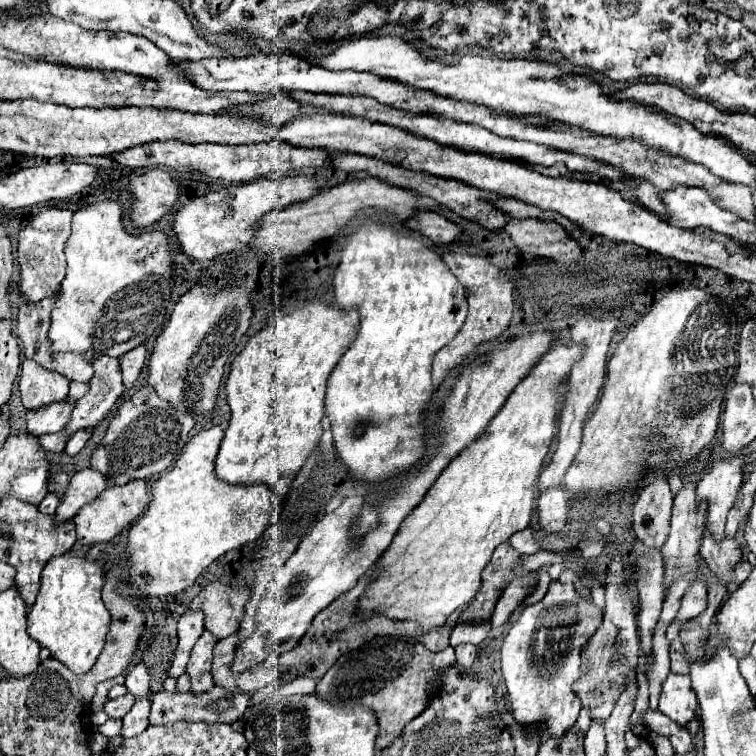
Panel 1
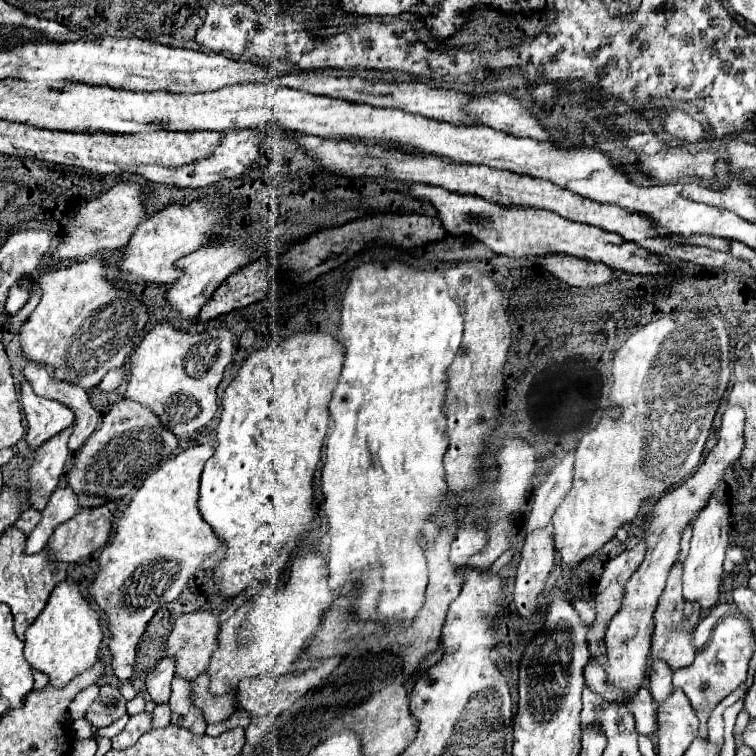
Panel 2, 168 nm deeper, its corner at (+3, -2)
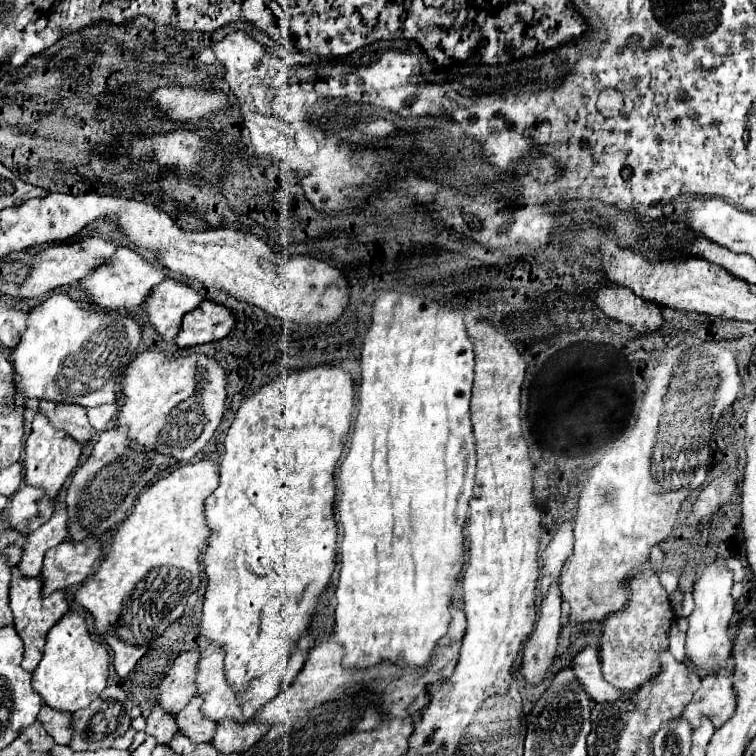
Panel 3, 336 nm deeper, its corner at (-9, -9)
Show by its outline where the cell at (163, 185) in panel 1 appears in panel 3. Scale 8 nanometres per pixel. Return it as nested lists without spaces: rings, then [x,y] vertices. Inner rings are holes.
[[[92,235],[92,237],[80,239],[80,241],[70,241],[70,243],[66,243],[66,241],[64,243],[52,243],[50,247],[40,251],[40,255],[32,261],[32,271],[14,297],[22,297],[22,299],[40,297],[40,295],[50,293],[52,289],[58,289],[62,285],[70,285],[78,279],[84,279],[92,271],[96,271],[96,267],[100,267],[114,253],[116,253],[116,245],[112,241],[102,239],[100,235]]]

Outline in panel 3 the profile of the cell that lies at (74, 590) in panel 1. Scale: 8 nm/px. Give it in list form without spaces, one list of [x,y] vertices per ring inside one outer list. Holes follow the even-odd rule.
[[[68,611],[46,637],[44,655],[34,669],[32,687],[40,693],[46,705],[62,711],[78,711],[88,707],[106,687],[108,679],[108,647],[88,629],[86,617],[78,611]]]

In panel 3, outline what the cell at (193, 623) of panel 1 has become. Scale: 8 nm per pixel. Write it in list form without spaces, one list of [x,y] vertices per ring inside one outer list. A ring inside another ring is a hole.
[[[154,707],[148,723],[146,723],[146,733],[154,735],[158,739],[158,743],[168,743],[172,739],[172,735],[176,733],[176,717],[172,713],[166,713],[162,707]]]

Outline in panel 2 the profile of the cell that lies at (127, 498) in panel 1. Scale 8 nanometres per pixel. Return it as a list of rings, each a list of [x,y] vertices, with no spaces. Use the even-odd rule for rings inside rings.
[[[108,502],[100,508],[84,508],[74,518],[60,524],[48,540],[48,558],[70,564],[94,554],[110,536],[114,510],[116,502]]]

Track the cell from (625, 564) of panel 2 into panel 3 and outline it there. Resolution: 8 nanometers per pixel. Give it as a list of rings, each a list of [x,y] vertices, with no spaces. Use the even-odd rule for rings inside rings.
[[[644,569],[628,581],[630,599],[624,609],[608,615],[602,631],[600,659],[604,679],[620,691],[636,691],[660,669],[658,651],[668,647],[668,631],[674,621],[668,595],[660,585],[654,569]]]

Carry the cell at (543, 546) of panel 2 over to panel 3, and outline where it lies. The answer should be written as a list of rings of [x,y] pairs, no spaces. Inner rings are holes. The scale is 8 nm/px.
[[[554,581],[548,593],[540,599],[538,619],[536,619],[534,631],[526,641],[524,655],[522,655],[522,675],[532,685],[544,679],[544,673],[548,671],[548,667],[556,657],[558,633],[562,627],[560,605],[562,605],[560,583]]]

